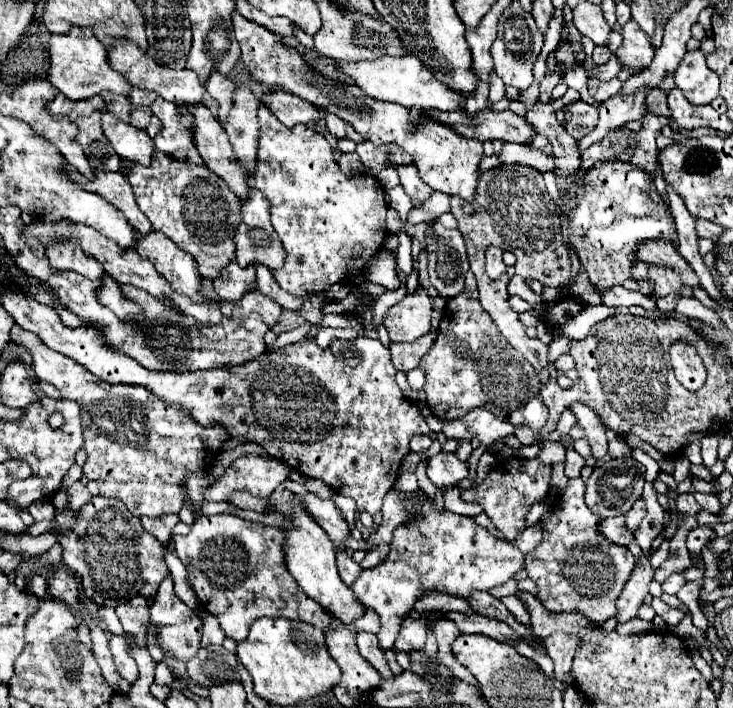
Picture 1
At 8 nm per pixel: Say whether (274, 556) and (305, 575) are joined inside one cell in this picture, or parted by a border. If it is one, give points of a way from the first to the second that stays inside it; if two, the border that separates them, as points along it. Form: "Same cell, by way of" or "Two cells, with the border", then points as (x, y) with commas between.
Two cells, with the border (285, 529), (286, 564), (290, 574), (296, 579), (300, 588), (312, 600), (320, 604), (330, 614), (332, 619)

